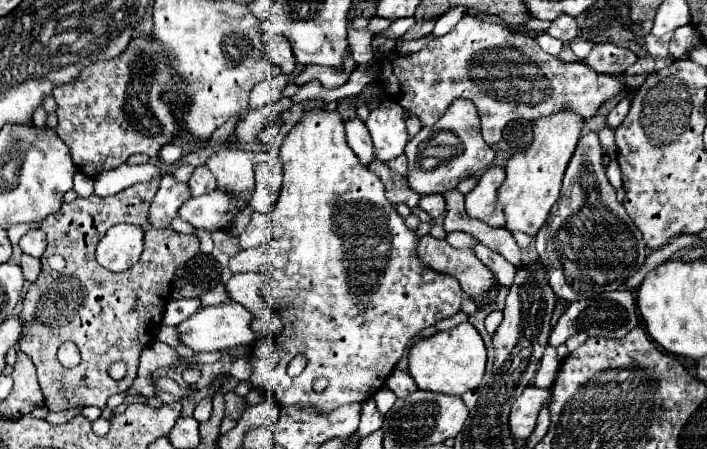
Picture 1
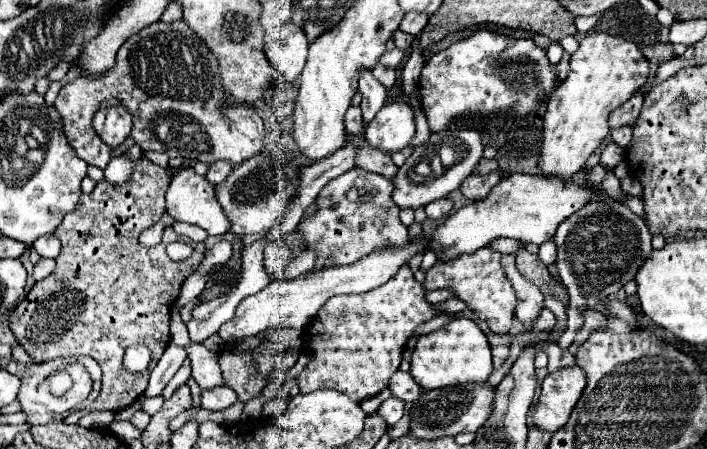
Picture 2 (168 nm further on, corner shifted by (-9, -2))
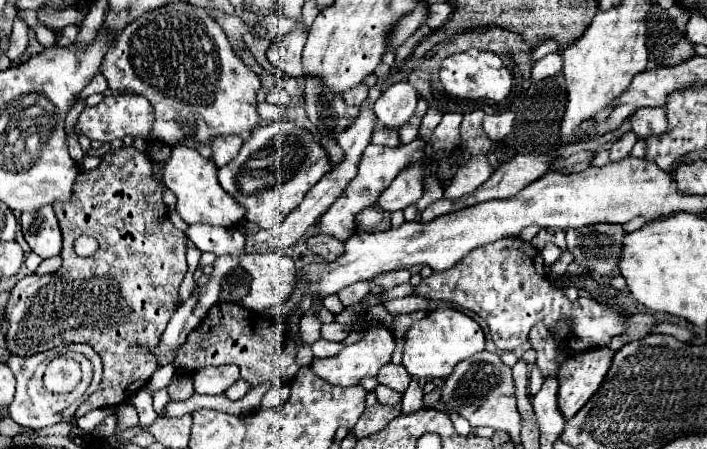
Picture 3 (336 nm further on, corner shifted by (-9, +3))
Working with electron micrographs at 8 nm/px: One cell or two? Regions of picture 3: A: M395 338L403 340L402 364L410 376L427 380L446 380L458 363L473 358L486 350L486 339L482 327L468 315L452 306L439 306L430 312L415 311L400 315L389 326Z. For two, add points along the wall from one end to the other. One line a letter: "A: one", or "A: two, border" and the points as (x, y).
A: two, border (429, 312), (407, 329), (403, 340)

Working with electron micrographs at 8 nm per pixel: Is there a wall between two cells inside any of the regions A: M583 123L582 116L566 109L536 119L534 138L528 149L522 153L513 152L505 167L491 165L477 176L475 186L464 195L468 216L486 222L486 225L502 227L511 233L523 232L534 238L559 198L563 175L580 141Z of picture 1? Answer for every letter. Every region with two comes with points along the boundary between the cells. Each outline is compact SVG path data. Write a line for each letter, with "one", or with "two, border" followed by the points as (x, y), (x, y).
A: two, border (504, 167), (504, 179), (497, 188), (497, 201), (502, 208), (504, 218), (503, 227)

